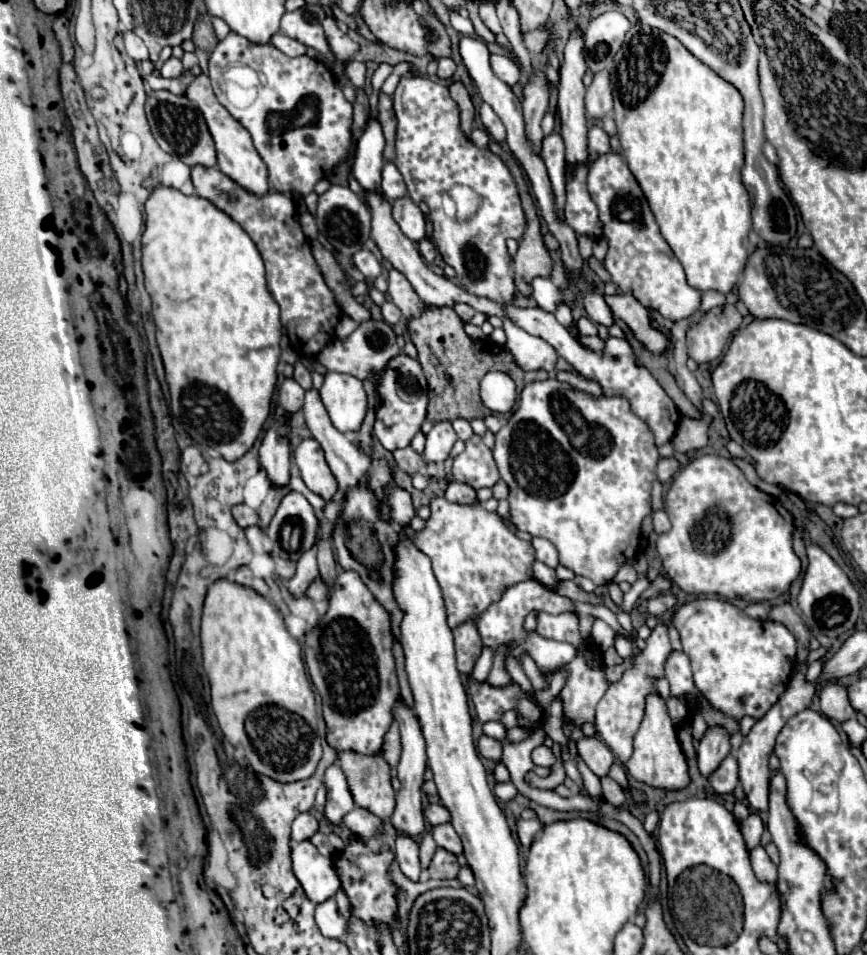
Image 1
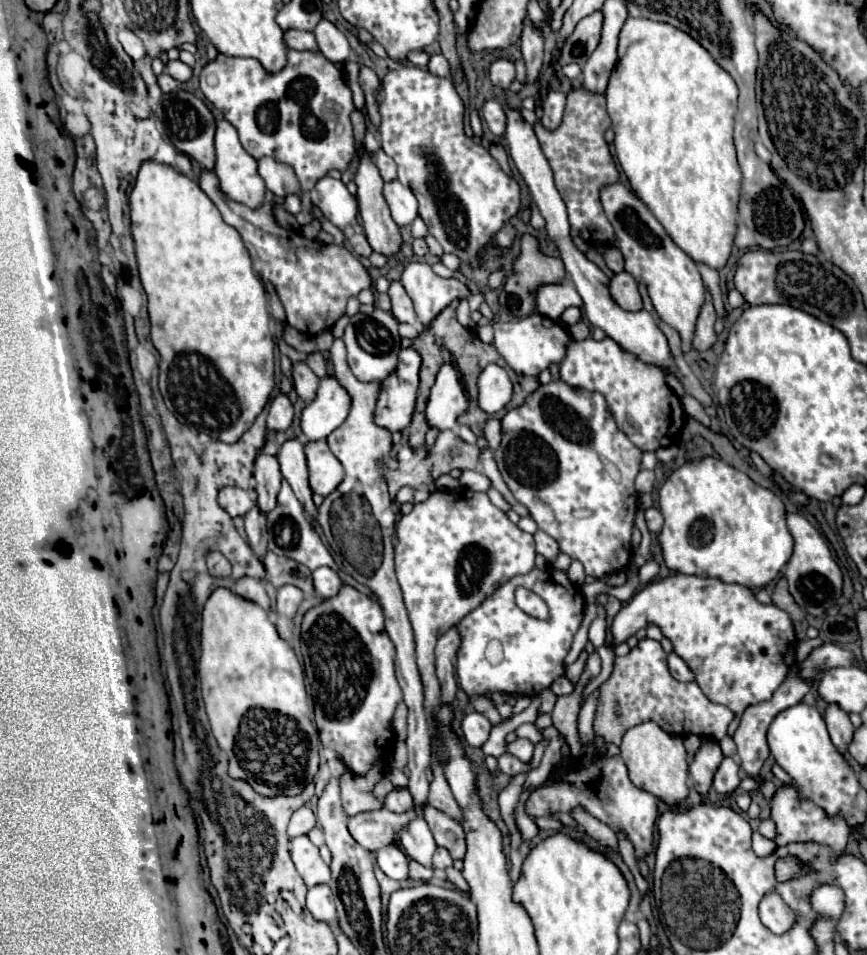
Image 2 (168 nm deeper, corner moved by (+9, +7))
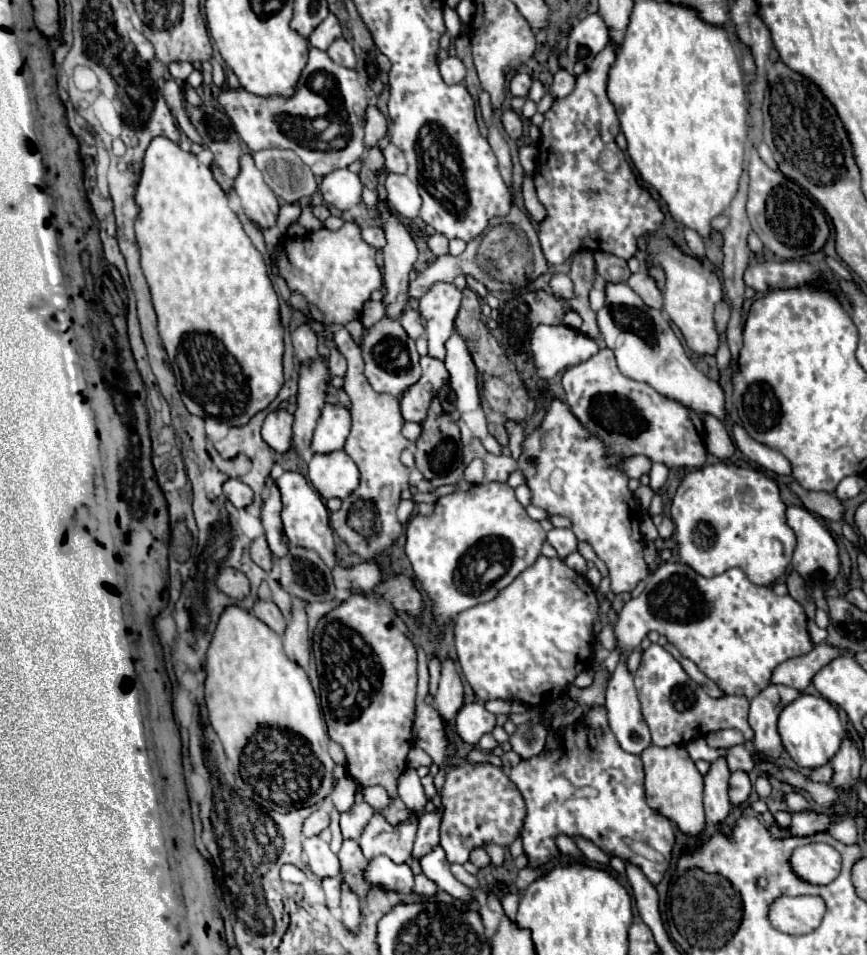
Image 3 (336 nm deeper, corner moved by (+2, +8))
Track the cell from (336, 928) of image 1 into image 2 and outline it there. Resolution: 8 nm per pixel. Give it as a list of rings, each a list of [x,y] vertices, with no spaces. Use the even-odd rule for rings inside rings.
[[[316,885],[308,889],[306,907],[312,913],[312,917],[318,921],[324,921],[324,923],[336,921],[336,907],[332,903],[332,891],[328,885]]]

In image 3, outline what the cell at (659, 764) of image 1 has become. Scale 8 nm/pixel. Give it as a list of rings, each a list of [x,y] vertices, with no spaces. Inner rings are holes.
[[[651,746],[641,754],[645,766],[645,790],[649,806],[663,814],[667,820],[675,822],[675,828],[687,836],[699,836],[705,830],[703,812],[703,776],[697,772],[687,750],[681,746],[659,748]]]

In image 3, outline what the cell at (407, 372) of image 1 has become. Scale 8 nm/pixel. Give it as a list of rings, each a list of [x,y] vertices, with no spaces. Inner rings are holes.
[[[423,356],[421,368],[423,368],[421,380],[415,386],[411,386],[401,400],[401,414],[407,422],[423,422],[431,400],[437,398],[443,388],[449,388],[447,400],[449,402],[455,400],[455,392],[449,386],[447,368],[441,360],[431,358],[431,356]]]

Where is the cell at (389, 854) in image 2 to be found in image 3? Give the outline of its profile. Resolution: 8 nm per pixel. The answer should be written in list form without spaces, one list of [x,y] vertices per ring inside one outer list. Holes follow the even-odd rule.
[[[387,856],[373,858],[367,866],[367,882],[389,892],[413,892],[413,872],[407,864],[395,864]]]

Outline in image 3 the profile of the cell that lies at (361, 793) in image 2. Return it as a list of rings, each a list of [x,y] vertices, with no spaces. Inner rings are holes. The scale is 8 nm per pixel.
[[[357,802],[353,804],[353,808],[349,812],[341,814],[341,832],[343,838],[351,838],[351,840],[359,840],[359,836],[363,834],[367,822],[373,816],[373,808],[367,802]]]

